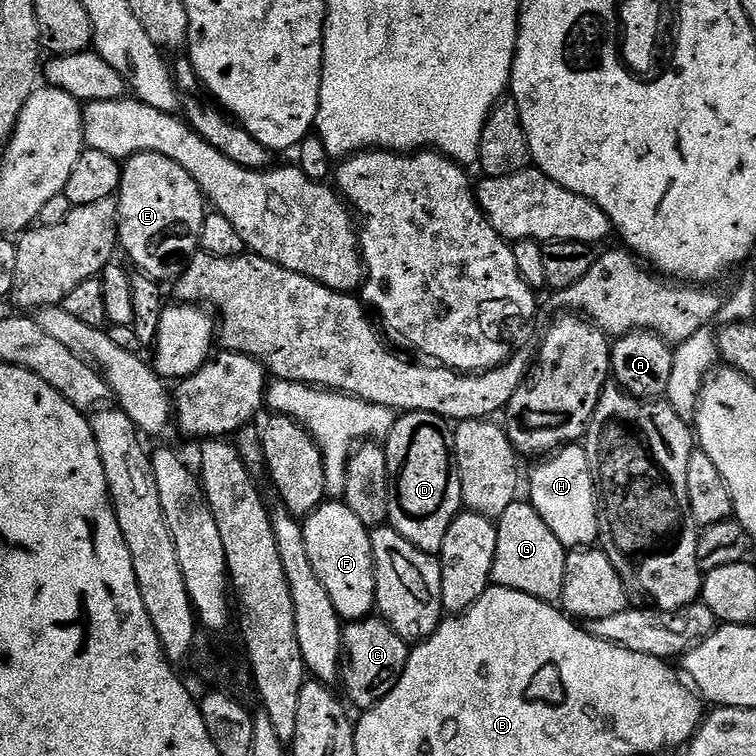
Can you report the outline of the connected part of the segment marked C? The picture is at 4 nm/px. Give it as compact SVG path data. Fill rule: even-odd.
M379 618L354 620L345 623L343 629L344 651L340 658L343 695L349 705L357 704L360 710L374 708L377 702L386 698L386 694L390 694L390 690L394 690L398 678L402 678L410 651L409 641L394 634L391 626Z

